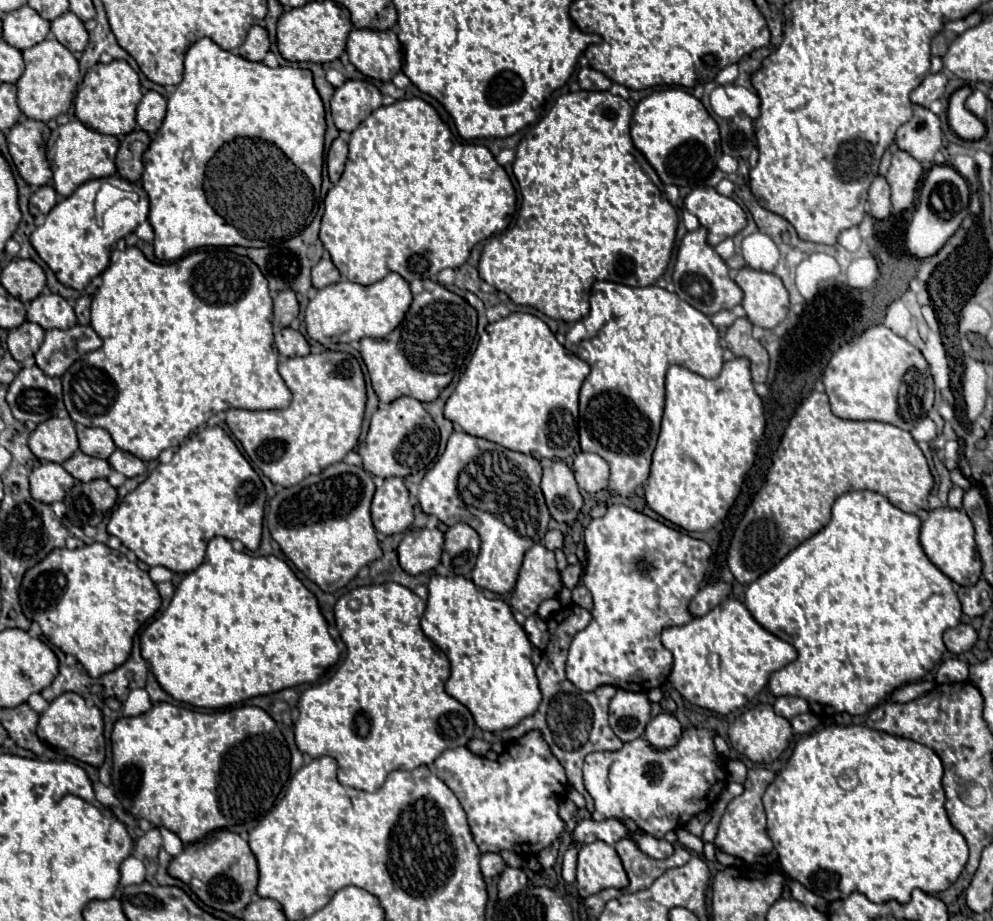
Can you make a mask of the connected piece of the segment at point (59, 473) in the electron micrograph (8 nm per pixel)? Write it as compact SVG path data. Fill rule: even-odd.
M42 462L38 468L34 468L30 476L32 496L44 504L64 500L72 484L74 484L74 478L64 470L62 464L56 464L56 462Z

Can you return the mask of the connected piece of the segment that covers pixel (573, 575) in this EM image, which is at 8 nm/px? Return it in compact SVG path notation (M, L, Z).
M578 560L578 564L568 566L568 568L562 572L562 582L564 582L564 586L566 586L566 588L570 588L570 590L572 590L572 588L578 584L580 574L584 572L584 564L586 564L586 560Z

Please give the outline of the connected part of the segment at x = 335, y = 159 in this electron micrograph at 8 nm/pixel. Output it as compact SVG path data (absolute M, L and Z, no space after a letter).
M336 138L328 150L328 156L326 156L328 176L330 176L332 184L336 184L340 180L340 176L344 172L346 158L348 158L348 144L342 138Z

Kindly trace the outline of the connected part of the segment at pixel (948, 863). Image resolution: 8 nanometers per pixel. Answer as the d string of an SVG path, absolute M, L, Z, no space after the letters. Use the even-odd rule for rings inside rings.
M830 721L826 722L818 732L802 736L796 742L794 752L792 752L786 768L780 774L776 774L774 782L764 792L767 833L774 842L774 848L778 852L778 860L780 860L782 870L790 878L798 880L804 888L808 888L810 892L826 898L828 902L848 898L852 892L860 892L876 904L882 904L882 902L888 902L888 900L896 900L900 904L906 904L906 902L910 902L910 894L912 894L914 888L920 888L926 894L938 894L938 892L950 888L950 884L960 876L960 872L966 866L968 846L966 846L964 836L950 824L948 814L944 810L946 796L944 796L944 790L942 790L942 774L944 774L942 762L940 762L940 758L936 756L936 752L932 748L928 748L920 742L900 738L900 736L892 736L892 734L872 730L872 728L866 728L866 726L856 726L856 724L838 726Z

